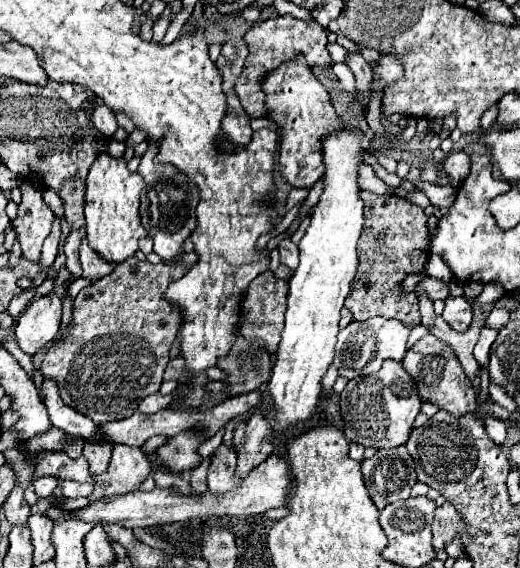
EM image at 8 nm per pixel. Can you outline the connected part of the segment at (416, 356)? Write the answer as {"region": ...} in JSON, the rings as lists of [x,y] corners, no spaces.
{"region":[[[427,334],[425,338],[417,340],[407,350],[407,356],[403,358],[403,368],[413,376],[419,398],[423,402],[431,402],[453,416],[471,414],[477,410],[475,390],[473,390],[471,382],[467,380],[467,376],[463,374],[463,368],[461,368],[459,360],[455,358],[455,352],[451,350],[451,346],[447,346],[443,340],[435,338],[433,334]]]}

